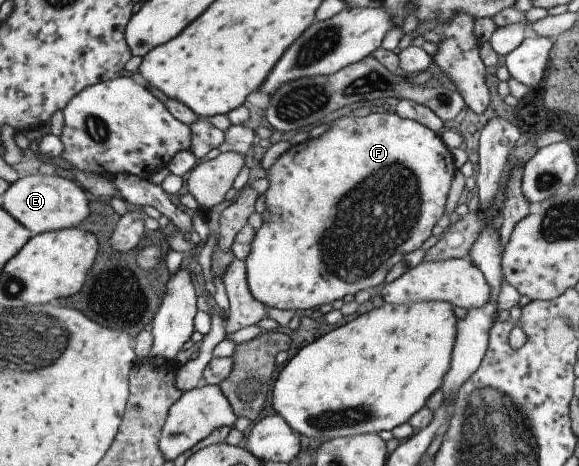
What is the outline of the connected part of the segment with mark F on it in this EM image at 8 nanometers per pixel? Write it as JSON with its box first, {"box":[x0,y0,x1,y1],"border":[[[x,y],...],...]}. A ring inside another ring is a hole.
{"box":[243,112,454,309],"border":[[[392,112],[369,113],[363,117],[356,117],[351,113],[341,116],[330,122],[330,127],[316,139],[300,137],[291,142],[289,149],[274,161],[273,166],[266,170],[265,178],[268,179],[268,189],[264,191],[265,208],[262,213],[262,223],[258,229],[254,230],[254,237],[250,244],[250,251],[243,261],[245,265],[245,277],[250,295],[260,301],[266,307],[276,307],[276,309],[314,309],[324,303],[342,299],[344,295],[354,295],[356,291],[370,289],[384,281],[384,275],[400,257],[418,249],[428,237],[434,227],[434,223],[440,219],[444,211],[444,201],[446,193],[454,171],[450,150],[442,143],[441,137],[431,129],[416,123],[410,119],[398,117]]]}

